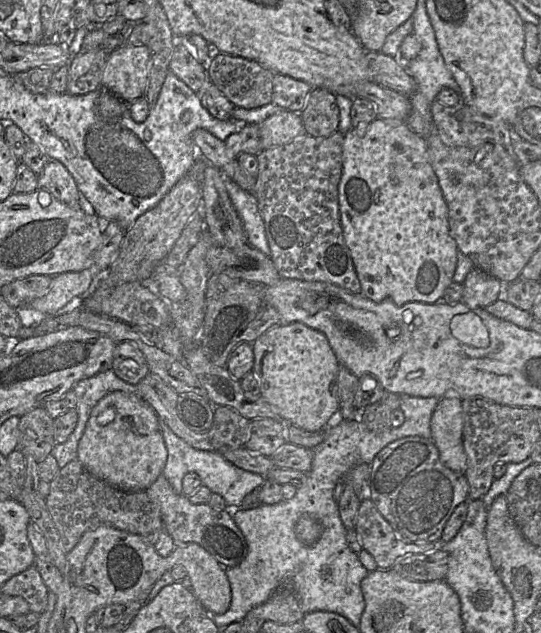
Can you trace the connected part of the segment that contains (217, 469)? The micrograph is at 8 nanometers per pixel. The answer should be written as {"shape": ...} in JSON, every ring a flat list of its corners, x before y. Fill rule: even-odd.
{"shape":[[159,418,159,424,163,439,167,448,168,456,163,475,170,483,176,494,183,494,182,481,187,473,196,473,202,480,202,485,210,489,212,493,223,497,227,506,238,507,244,497,255,489,259,489,266,479,258,474,240,469,227,461,220,453,197,450,179,438,174,432]]}

